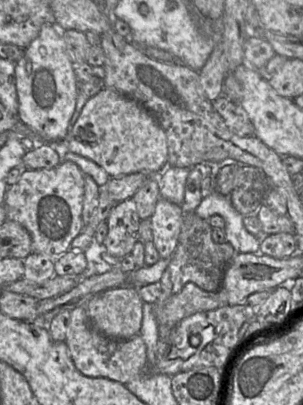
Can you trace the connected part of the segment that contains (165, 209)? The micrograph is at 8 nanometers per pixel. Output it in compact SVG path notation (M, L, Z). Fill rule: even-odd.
M159 198L150 221L153 233L152 243L161 259L170 258L176 250L183 216L182 205L176 205Z

